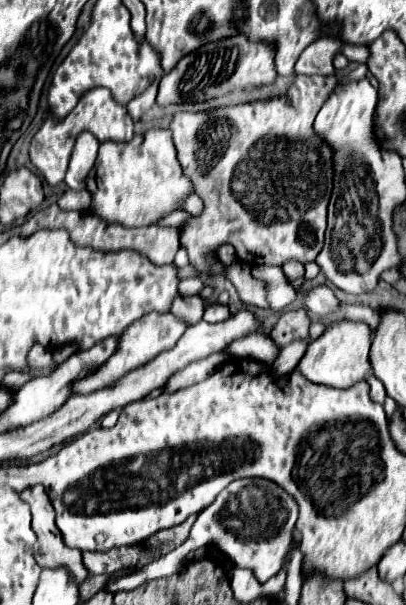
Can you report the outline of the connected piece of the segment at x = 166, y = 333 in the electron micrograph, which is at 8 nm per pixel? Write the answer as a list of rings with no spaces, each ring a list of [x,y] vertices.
[[[151,311],[147,315],[143,315],[139,321],[135,321],[133,325],[129,325],[129,329],[123,331],[123,335],[119,337],[119,343],[117,343],[117,351],[111,355],[111,359],[107,359],[103,365],[99,365],[95,371],[87,373],[85,377],[77,379],[71,389],[75,395],[91,395],[99,389],[105,389],[109,385],[115,385],[121,377],[125,377],[125,373],[133,371],[133,369],[139,369],[141,365],[147,365],[153,357],[157,357],[159,353],[175,347],[177,339],[185,333],[187,329],[187,323],[183,321],[177,321],[175,315],[171,313],[157,313],[157,311]]]

